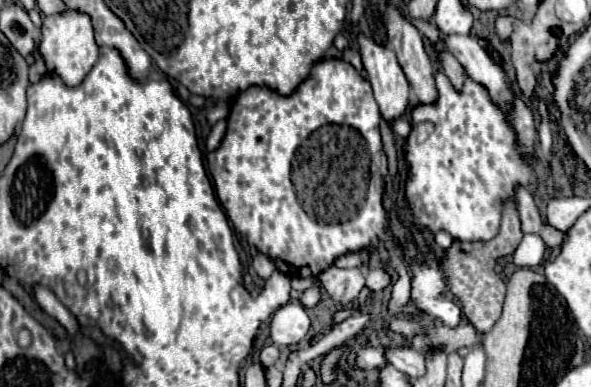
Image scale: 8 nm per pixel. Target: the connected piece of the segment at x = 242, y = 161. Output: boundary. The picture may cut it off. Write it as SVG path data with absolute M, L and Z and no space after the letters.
M322 59L318 61L308 77L294 89L292 95L280 95L276 89L270 87L258 87L252 85L246 91L242 91L228 115L228 129L226 135L220 143L220 147L212 153L208 153L208 171L214 179L214 187L216 187L216 195L222 203L222 207L228 213L228 219L232 221L234 229L246 237L248 245L256 247L260 253L268 255L274 265L278 267L280 273L288 275L288 277L318 277L322 271L326 271L340 255L346 253L356 253L366 249L376 237L384 235L384 221L386 221L386 211L382 207L382 197L384 197L384 177L388 175L388 159L382 147L382 137L380 137L380 111L378 105L372 97L372 87L370 81L364 79L350 63L342 61L342 59Z

